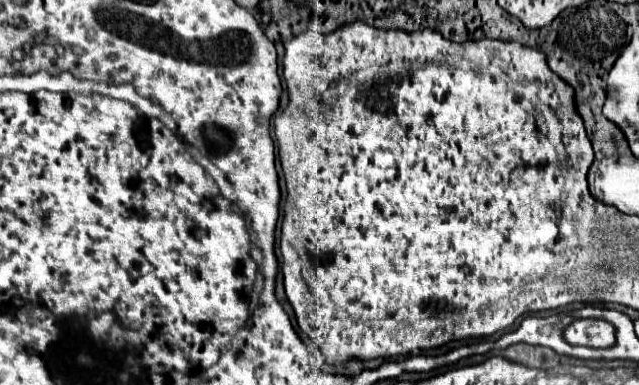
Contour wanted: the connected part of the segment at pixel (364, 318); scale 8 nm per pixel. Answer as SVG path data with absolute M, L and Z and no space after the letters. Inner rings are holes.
M361 20L341 26L341 34L339 30L337 34L323 34L321 44L317 44L319 30L315 26L309 26L309 30L285 42L283 78L289 93L289 104L281 112L281 116L275 118L275 138L279 144L279 160L287 182L281 234L281 270L285 276L285 292L287 300L293 306L299 328L319 346L327 364L343 366L351 358L365 362L387 356L407 356L417 350L443 346L451 340L491 336L493 332L511 326L521 314L543 310L543 296L553 296L555 310L555 284L559 286L561 306L575 302L575 290L577 294L585 294L585 278L589 278L589 274L585 272L589 272L589 262L593 262L593 254L589 254L589 250L593 248L585 248L589 246L589 238L593 238L593 234L589 234L589 230L593 230L593 218L589 218L589 202L581 202L581 198L569 198L565 194L565 182L573 182L573 178L565 178L565 154L559 146L553 146L547 126L537 126L537 106L549 106L549 110L553 110L553 116L557 118L564 133L562 142L569 162L573 162L578 176L587 174L593 164L593 148L587 138L583 120L575 108L575 90L567 82L563 82L555 72L551 72L547 56L541 50L527 48L517 42L489 38L449 42L441 36L439 30L379 30ZM369 66L393 70L393 76L365 74L365 70L361 68Z

